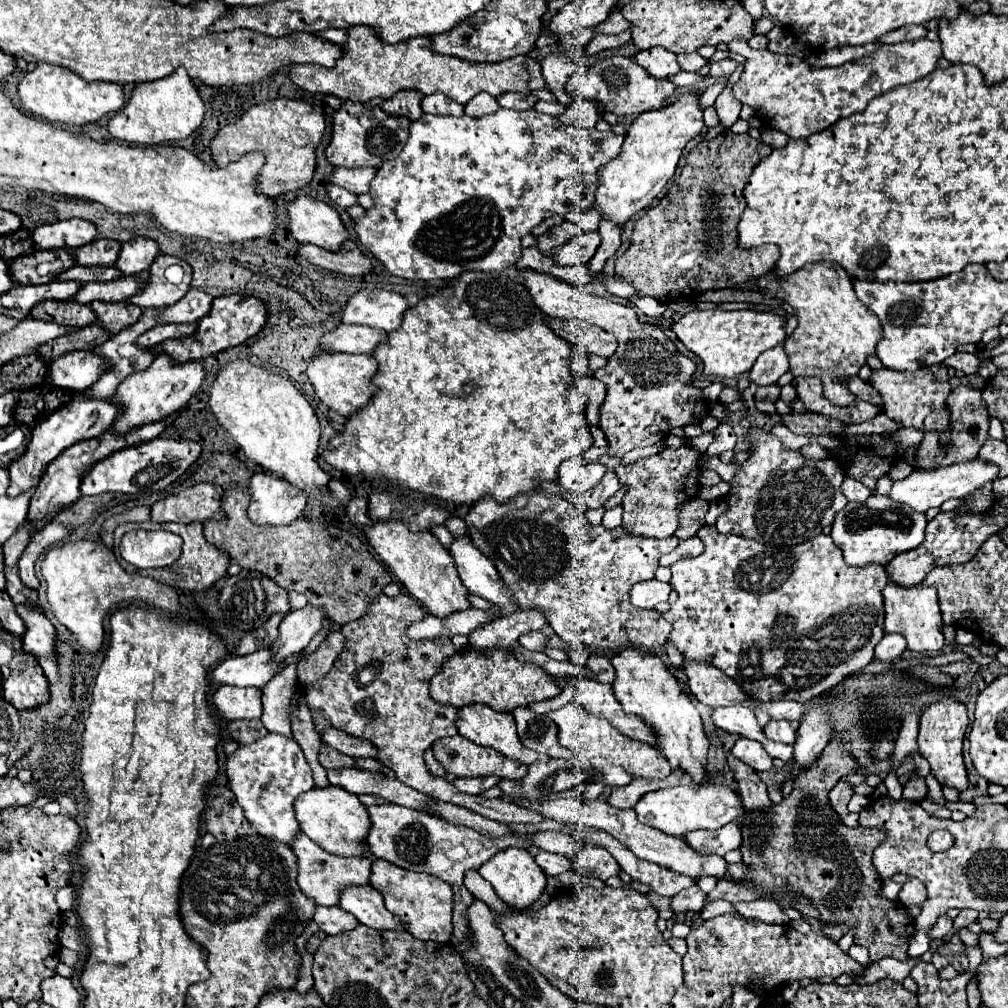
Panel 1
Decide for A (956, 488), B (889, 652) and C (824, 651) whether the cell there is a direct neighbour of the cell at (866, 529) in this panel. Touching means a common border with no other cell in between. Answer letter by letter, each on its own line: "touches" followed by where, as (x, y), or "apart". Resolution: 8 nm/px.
A: touches (904, 505)
B: apart
C: touches (850, 564)

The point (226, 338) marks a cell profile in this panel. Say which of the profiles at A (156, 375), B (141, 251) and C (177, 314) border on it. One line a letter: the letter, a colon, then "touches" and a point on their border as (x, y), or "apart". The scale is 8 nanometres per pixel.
A: touches (174, 360)
B: apart
C: touches (208, 312)

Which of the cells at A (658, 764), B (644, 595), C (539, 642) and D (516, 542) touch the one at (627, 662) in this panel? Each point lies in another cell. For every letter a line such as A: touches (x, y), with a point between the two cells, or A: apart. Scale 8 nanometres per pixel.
A: touches (662, 756)
B: apart
C: apart
D: touches (635, 648)

